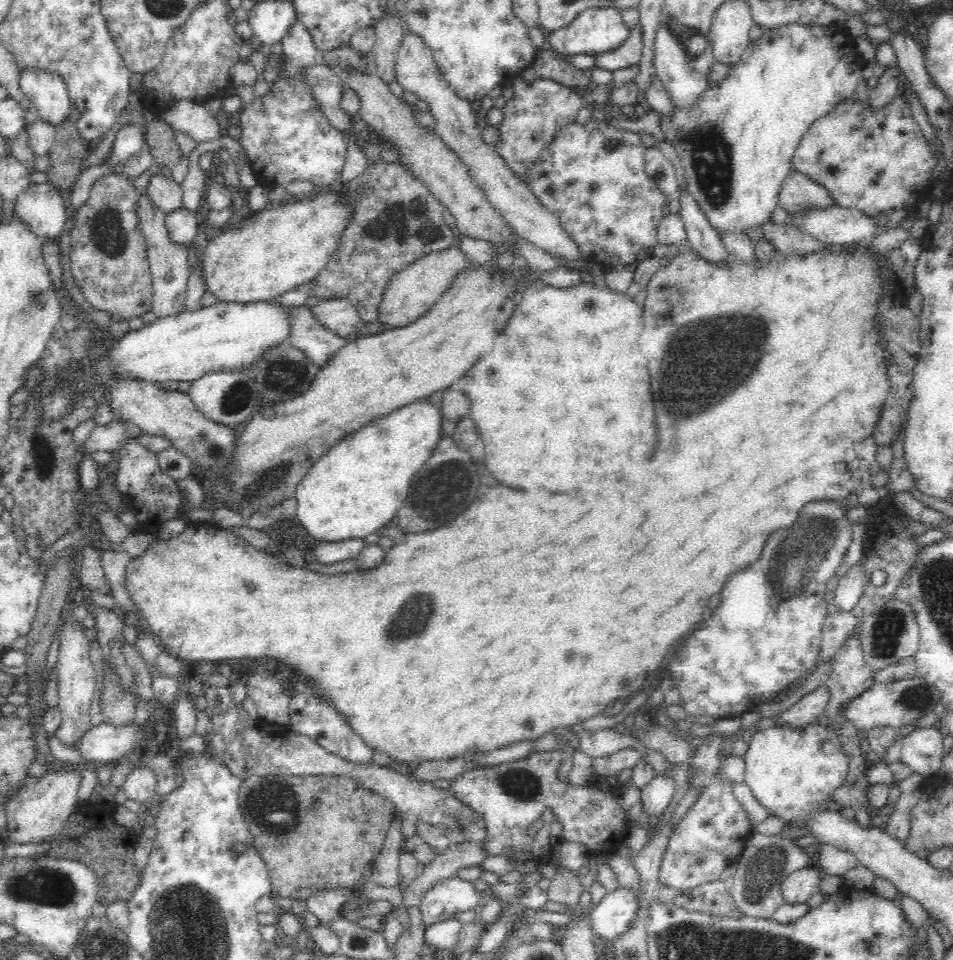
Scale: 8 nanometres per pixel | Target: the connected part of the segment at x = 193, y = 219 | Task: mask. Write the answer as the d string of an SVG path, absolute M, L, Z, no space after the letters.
M184 206L178 208L178 210L168 212L166 225L170 241L179 246L192 247L194 238L196 238L197 227L201 222L200 218Z

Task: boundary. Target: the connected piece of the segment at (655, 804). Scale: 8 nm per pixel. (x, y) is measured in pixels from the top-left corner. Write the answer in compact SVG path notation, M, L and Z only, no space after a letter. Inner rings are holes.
M656 774L644 788L641 788L642 810L648 818L660 816L670 804L674 792L676 792L676 782L672 774Z

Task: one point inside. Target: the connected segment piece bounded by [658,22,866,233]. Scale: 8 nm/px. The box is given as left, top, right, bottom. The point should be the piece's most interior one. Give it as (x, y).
(736, 141)

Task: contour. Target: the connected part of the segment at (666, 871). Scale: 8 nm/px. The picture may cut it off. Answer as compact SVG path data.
M722 732L708 734L691 760L694 778L690 780L690 788L703 788L703 791L694 802L692 810L680 820L678 828L674 830L674 836L660 864L659 884L677 888L682 891L681 894L688 894L696 886L719 880L722 871L736 862L751 842L755 829L750 814L732 794L733 785L716 777L716 770L722 764L719 753L724 735Z

